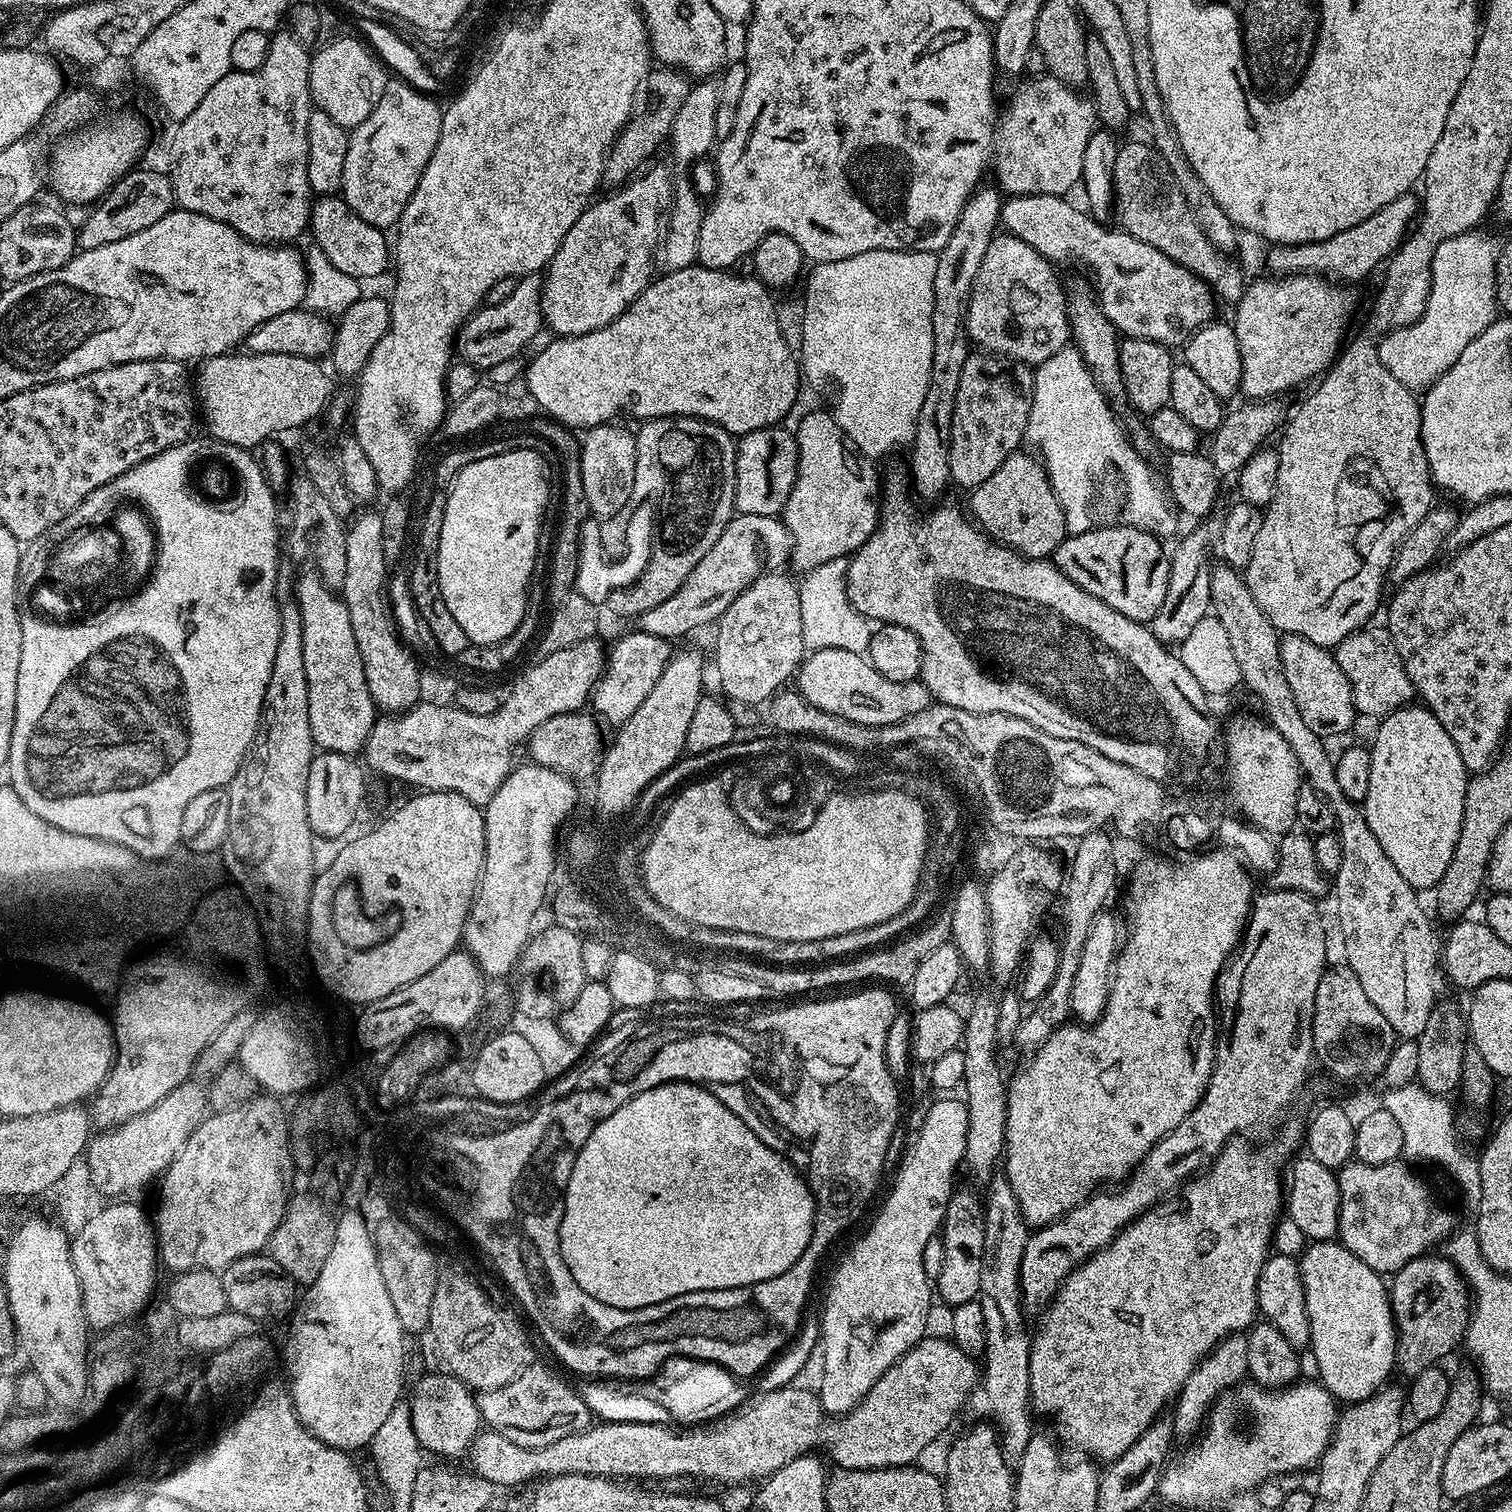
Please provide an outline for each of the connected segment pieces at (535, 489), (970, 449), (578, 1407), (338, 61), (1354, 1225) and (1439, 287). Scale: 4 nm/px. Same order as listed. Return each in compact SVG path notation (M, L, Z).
M516 448L470 462L447 489L445 518L438 538L438 586L446 598L446 610L466 630L469 645L498 644L514 634L527 606L527 590L534 570L540 523L549 511L550 472L534 449Z
M970 354L966 358L950 430L950 474L955 487L957 484L971 490L982 486L982 482L986 482L986 478L1025 443L1033 379L1033 369L1027 364L1001 362L992 354Z
M536 1367L525 1368L521 1376L498 1392L482 1392L476 1396L483 1423L491 1431L502 1434L502 1438L510 1438L510 1442L527 1448L550 1446L550 1442L558 1442L558 1438L585 1432L594 1420L575 1387L572 1389L550 1369Z
M344 36L328 45L317 47L311 53L310 94L319 111L330 114L338 126L349 130L358 127L378 106L390 79L385 65L363 39Z
M1353 1159L1339 1169L1340 1181L1340 1230L1339 1243L1350 1254L1362 1258L1370 1270L1381 1274L1394 1274L1414 1258L1431 1253L1435 1244L1443 1245L1457 1231L1456 1220L1432 1197L1432 1192L1412 1173L1413 1165L1403 1159L1386 1162L1386 1166L1370 1166Z
M1473 230L1464 236L1451 236L1434 250L1430 294L1424 313L1416 322L1405 328L1395 328L1379 341L1378 351L1382 366L1410 390L1426 390L1458 358L1462 350L1478 338L1497 319L1496 258L1497 241L1479 236Z

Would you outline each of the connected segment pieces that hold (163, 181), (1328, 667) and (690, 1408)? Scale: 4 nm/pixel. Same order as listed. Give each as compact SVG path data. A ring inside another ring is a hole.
M140 166L127 172L118 183L113 184L99 203L89 211L84 224L78 228L79 247L97 248L110 242L122 242L122 238L130 238L130 234L138 234L138 230L154 226L158 218L166 218L166 214L173 212L177 203L172 182L163 171L160 172L151 172L150 169Z
M1287 635L1280 641L1280 654L1282 670L1286 682L1290 684L1290 694L1294 694L1298 714L1302 714L1306 726L1322 738L1342 735L1351 726L1352 719L1357 719L1358 713L1352 701L1350 682L1346 674L1342 674L1335 655L1304 636Z
M673 1359L664 1365L663 1376L664 1385L658 1393L659 1402L680 1426L703 1426L739 1408L746 1399L741 1381L720 1364L712 1364L710 1361Z

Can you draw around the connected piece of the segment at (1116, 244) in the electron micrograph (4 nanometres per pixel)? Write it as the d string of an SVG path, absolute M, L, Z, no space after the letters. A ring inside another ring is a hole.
M1014 196L1003 201L1000 209L1000 223L1003 231L1010 236L1017 236L1022 238L1022 242L1026 242L1034 250L1038 250L1038 254L1042 254L1046 259L1052 261L1053 265L1061 266L1067 260L1073 260L1076 264L1081 264L1084 268L1089 268L1092 271L1091 283L1094 285L1094 295L1100 301L1100 309L1102 314L1108 321L1115 326L1117 333L1124 338L1146 338L1150 342L1158 342L1159 344L1168 344L1172 340L1180 340L1179 342L1187 341L1188 337L1193 332L1198 331L1206 324L1213 323L1214 317L1218 307L1218 301L1209 288L1208 283L1202 278L1198 278L1190 270L1186 270L1186 266L1182 266L1178 262L1174 262L1170 258L1166 258L1166 254L1162 254L1162 250L1154 250L1154 246L1150 246L1146 242L1142 242L1138 238L1134 238L1129 232L1123 230L1115 230L1111 232L1108 226L1105 226L1101 221L1094 219L1083 207L1075 208L1071 204L1071 199L1063 196Z

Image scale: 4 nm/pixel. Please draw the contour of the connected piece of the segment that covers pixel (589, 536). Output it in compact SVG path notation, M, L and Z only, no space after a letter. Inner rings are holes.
M639 501L635 506L631 509L633 512L626 522L626 534L631 539L628 542L626 556L618 562L618 568L608 562L606 558L601 521L597 517L589 516L580 527L578 578L576 579L575 591L595 606L607 603L609 594L613 593L614 590L633 584L645 572L648 565L652 553L655 508L648 501Z

